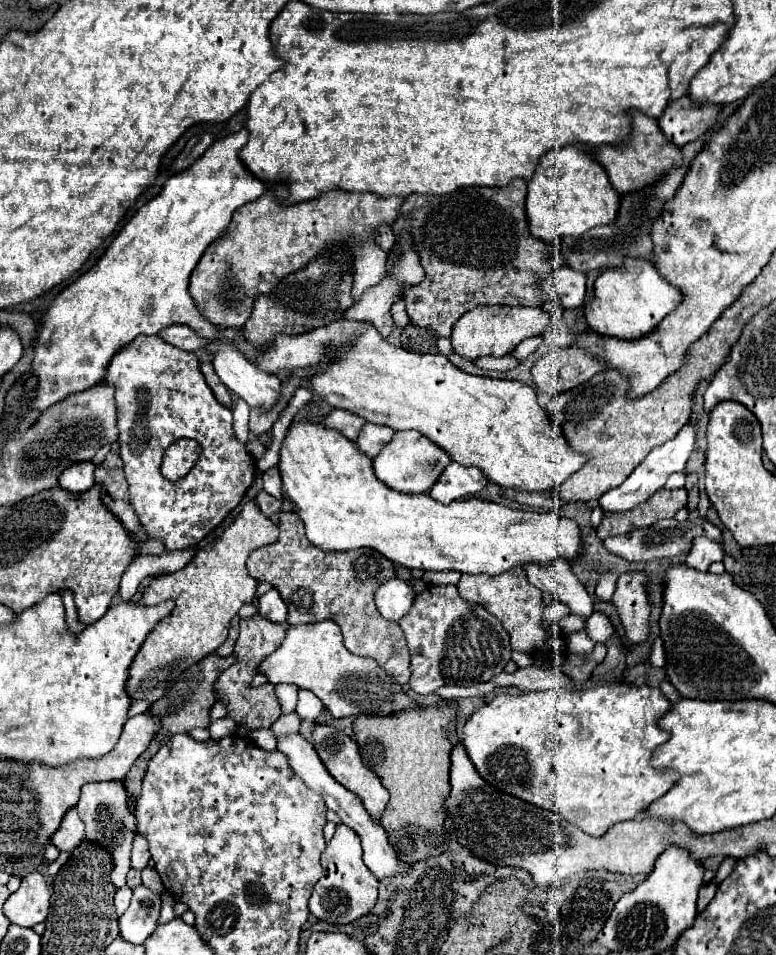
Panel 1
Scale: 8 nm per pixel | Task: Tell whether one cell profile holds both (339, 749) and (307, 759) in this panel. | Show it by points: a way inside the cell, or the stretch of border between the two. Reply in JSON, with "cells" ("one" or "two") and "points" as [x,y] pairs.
{"cells":"two","points":[[310,741],[327,771],[345,789],[361,798],[365,809],[367,809],[375,821]]}

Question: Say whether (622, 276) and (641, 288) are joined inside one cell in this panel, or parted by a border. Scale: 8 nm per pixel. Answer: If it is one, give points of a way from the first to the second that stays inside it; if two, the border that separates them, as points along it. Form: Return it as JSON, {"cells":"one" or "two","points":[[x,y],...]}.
{"cells":"one","points":[[630,282]]}

